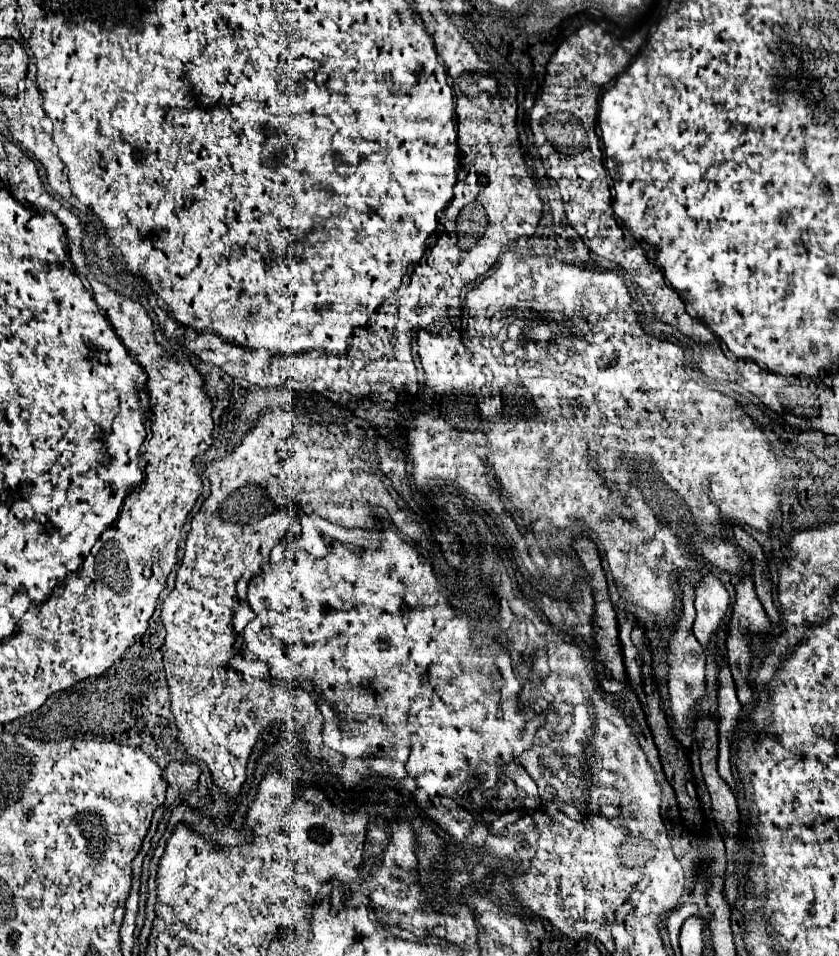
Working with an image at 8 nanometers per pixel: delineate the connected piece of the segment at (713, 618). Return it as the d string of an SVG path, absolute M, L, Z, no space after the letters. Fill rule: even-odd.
M708 574L696 586L694 606L696 606L694 634L698 642L706 648L716 638L722 618L726 616L728 610L728 592L714 574Z

